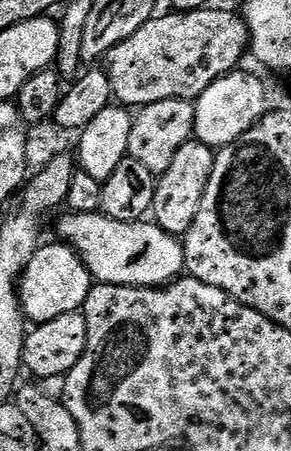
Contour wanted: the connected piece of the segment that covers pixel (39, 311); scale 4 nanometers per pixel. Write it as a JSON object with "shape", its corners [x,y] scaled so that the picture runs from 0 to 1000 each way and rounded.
{"shape":[[[189,534],[141,545],[103,579],[103,588],[69,614],[69,685],[100,718],[186,712],[227,694],[254,694],[285,683],[296,659],[323,634],[316,610],[296,596],[275,568],[216,537]]]}

